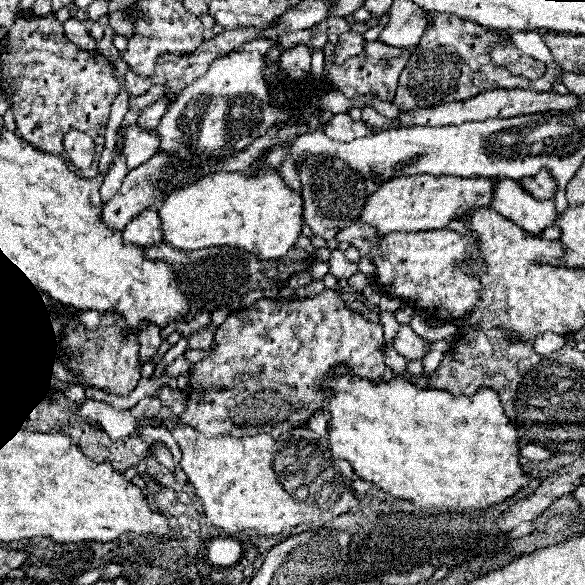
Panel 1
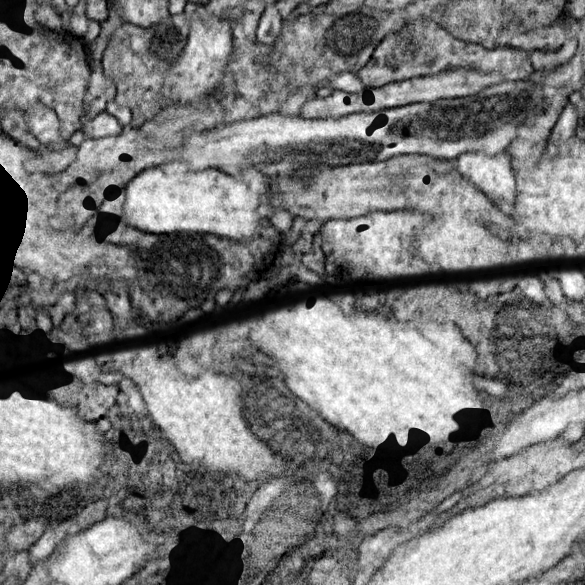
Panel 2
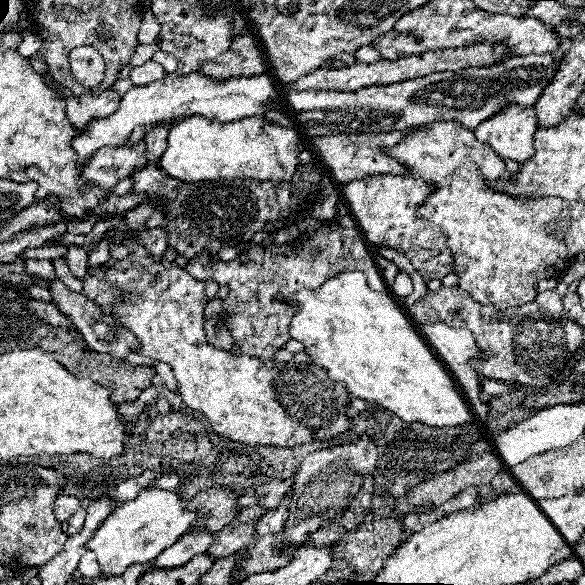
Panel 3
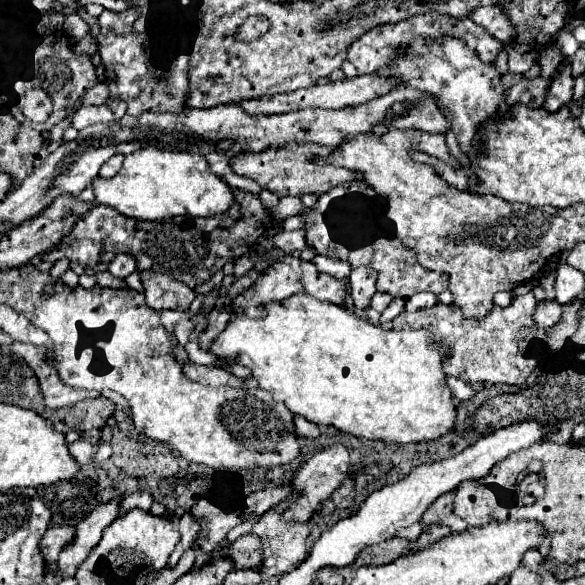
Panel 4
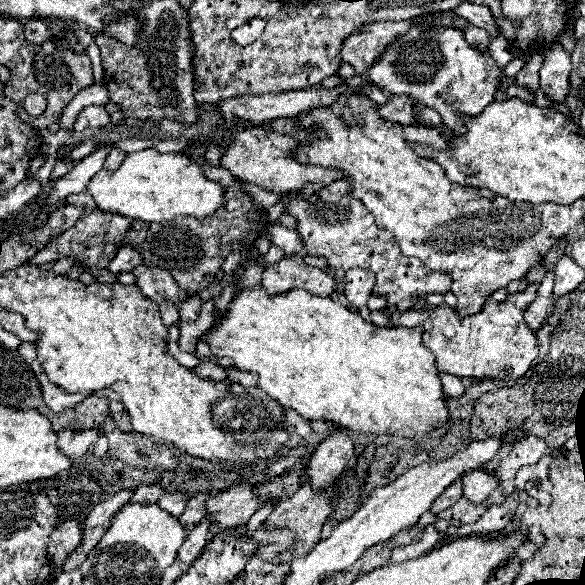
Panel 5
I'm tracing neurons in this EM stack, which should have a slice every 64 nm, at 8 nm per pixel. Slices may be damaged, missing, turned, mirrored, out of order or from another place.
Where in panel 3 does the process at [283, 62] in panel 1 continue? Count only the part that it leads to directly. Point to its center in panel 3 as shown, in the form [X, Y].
[288, 2]

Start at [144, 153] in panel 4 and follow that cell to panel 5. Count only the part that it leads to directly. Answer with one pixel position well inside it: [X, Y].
[151, 185]

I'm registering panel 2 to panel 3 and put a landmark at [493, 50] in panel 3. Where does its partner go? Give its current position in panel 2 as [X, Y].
[465, 79]

